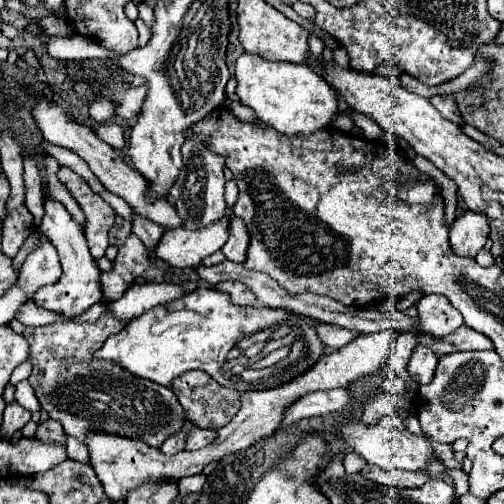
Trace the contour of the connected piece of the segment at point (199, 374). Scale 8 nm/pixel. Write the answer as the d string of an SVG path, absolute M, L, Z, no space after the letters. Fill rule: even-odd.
M188 371L186 375L176 377L174 383L170 385L170 389L178 397L178 401L184 405L186 417L200 429L218 431L224 425L228 425L234 419L234 415L238 413L238 409L240 409L240 393L236 389L226 389L226 387L218 385L204 371Z

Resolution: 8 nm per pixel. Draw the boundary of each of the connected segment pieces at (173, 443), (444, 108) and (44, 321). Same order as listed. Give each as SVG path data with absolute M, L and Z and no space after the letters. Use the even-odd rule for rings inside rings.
M186 421L184 429L182 429L180 433L170 435L170 437L160 445L160 451L162 451L162 453L180 453L180 451L184 449L184 437L188 435L188 431L190 431L192 427L194 427L194 425L192 425L190 421Z
M434 95L434 97L430 97L430 103L432 103L444 117L448 117L450 121L454 121L456 125L464 125L460 113L456 111L456 103L454 103L454 97L452 97L452 95Z
M26 299L26 303L22 303L22 309L18 309L18 321L24 325L48 325L54 323L58 319L58 315L36 307L36 303L32 299Z

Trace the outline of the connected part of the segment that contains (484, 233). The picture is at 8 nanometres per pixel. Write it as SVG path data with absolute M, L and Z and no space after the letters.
M466 211L450 229L450 247L454 255L476 257L488 239L488 223L482 213Z

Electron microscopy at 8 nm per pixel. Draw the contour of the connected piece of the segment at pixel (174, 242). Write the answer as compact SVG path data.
M230 217L200 231L188 231L182 227L166 229L158 247L154 249L154 255L176 269L198 267L204 257L216 253L226 243L228 221Z

